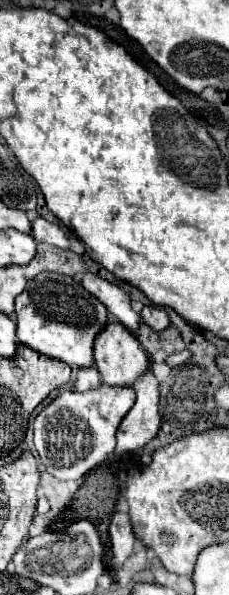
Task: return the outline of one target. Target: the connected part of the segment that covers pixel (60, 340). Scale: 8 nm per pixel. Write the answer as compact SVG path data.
M42 273L26 285L26 291L16 299L16 333L18 341L40 355L68 363L70 367L92 367L94 365L94 339L108 323L108 311L94 295L90 295L82 283L74 277L60 273Z

